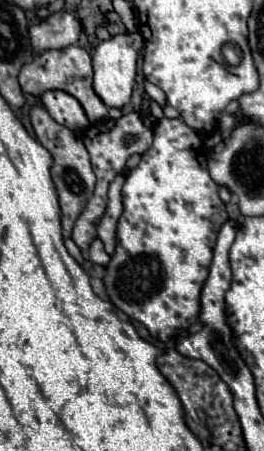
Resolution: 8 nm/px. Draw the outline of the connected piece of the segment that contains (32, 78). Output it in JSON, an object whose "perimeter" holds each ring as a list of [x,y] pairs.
{"perimeter":[[[69,45],[65,49],[49,49],[49,51],[41,51],[31,63],[27,63],[21,73],[19,73],[19,83],[23,93],[31,93],[31,95],[43,95],[45,91],[51,89],[61,89],[69,95],[73,95],[81,107],[85,109],[85,115],[89,117],[91,123],[103,121],[107,119],[107,107],[103,105],[103,101],[97,97],[97,93],[93,91],[93,67],[91,67],[91,57],[85,49],[81,49],[79,45]]]}

